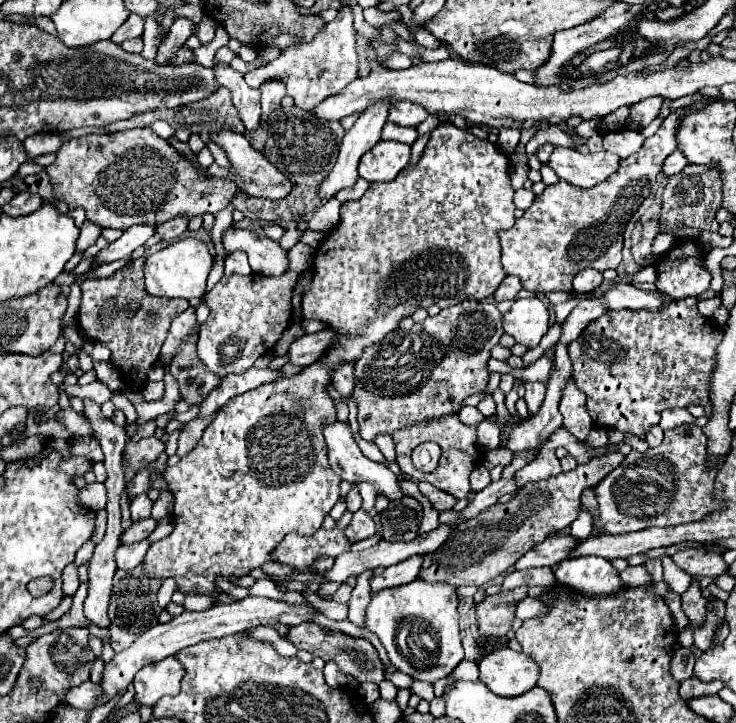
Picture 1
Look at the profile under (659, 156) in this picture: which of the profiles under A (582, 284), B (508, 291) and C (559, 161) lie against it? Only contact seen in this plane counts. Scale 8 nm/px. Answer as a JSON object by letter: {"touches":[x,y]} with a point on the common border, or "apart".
{"A":{"touches":[583,270]},"B":{"touches":[518,278]},"C":{"touches":[594,185]}}

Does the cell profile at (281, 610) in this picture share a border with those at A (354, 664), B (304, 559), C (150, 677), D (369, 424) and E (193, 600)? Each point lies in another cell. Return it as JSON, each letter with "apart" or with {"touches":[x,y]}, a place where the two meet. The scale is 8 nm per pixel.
{"A":{"touches":[301,622]},"B":"apart","C":{"touches":[149,664]},"D":"apart","E":{"touches":[200,611]}}

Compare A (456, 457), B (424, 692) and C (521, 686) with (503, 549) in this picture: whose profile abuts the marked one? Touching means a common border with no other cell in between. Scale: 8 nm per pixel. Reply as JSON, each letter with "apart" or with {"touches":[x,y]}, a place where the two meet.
{"A":"apart","B":"apart","C":"apart"}

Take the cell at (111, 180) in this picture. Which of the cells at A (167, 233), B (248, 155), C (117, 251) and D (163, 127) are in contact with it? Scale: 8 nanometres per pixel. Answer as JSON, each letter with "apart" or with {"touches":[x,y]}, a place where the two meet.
{"A":{"touches":[173,218]},"B":{"touches":[228,178]},"C":{"touches":[139,224]},"D":{"touches":[158,134]}}

